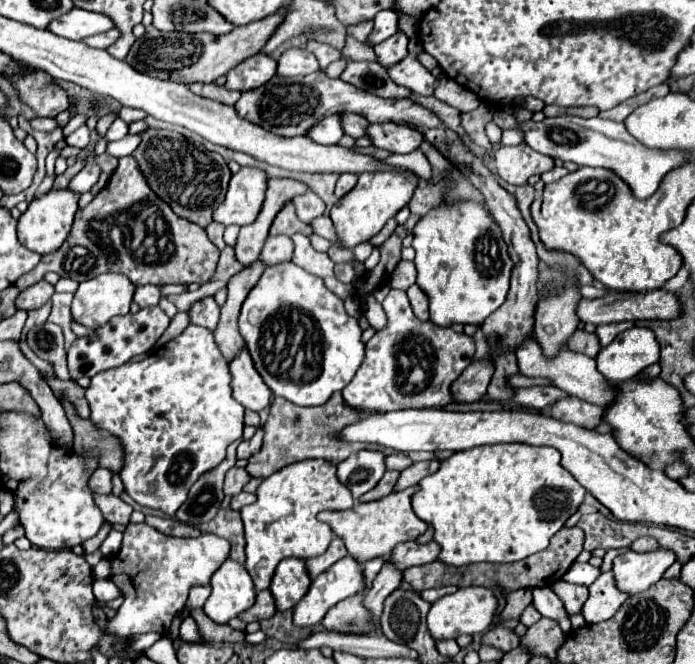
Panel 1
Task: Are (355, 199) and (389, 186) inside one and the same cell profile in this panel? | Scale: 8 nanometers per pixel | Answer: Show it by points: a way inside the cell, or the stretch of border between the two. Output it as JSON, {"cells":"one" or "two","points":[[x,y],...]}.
{"cells":"one","points":[[373,192]]}

